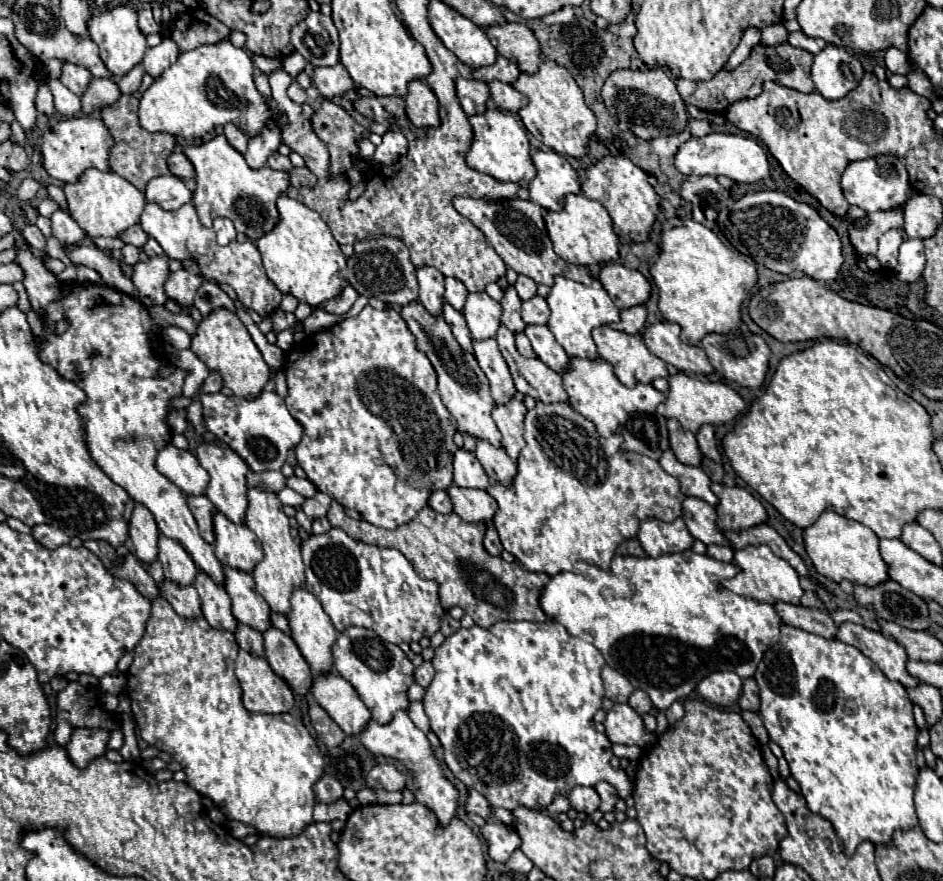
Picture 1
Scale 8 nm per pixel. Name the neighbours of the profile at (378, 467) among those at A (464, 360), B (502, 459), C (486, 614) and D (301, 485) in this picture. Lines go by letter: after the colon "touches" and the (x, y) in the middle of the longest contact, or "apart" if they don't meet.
A: touches (433, 367)
B: apart
C: touches (396, 527)
D: touches (313, 483)

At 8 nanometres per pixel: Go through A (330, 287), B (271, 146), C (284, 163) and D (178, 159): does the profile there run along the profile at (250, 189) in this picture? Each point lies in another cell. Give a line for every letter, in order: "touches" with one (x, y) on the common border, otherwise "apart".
A: touches (278, 214)
B: touches (249, 165)
C: touches (277, 169)
D: touches (191, 163)

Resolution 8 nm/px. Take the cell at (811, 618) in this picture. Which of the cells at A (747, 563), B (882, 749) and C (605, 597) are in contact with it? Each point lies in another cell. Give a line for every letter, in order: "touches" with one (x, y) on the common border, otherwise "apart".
A: touches (787, 603)
B: touches (809, 631)
C: touches (779, 614)

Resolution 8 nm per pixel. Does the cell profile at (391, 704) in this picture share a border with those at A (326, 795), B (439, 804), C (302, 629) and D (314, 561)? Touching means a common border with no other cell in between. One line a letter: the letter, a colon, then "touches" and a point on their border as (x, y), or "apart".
A: apart
B: touches (388, 721)
C: touches (332, 653)
D: touches (373, 631)

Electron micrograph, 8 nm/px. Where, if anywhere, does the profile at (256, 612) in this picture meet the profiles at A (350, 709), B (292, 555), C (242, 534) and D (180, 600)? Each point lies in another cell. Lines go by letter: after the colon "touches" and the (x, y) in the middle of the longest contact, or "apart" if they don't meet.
A: apart
B: touches (260, 593)
C: touches (237, 569)
D: apart

